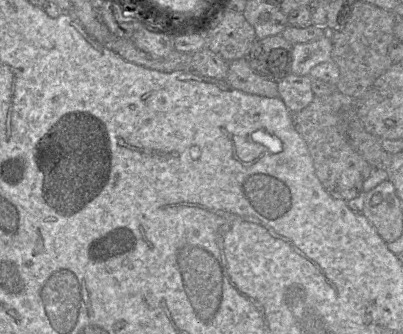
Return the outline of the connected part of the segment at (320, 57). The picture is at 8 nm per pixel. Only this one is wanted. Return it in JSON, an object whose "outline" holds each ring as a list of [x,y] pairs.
{"outline":[[[331,35],[307,43],[297,43],[292,49],[292,63],[290,73],[297,76],[309,75],[316,65],[328,62],[331,59]]]}

